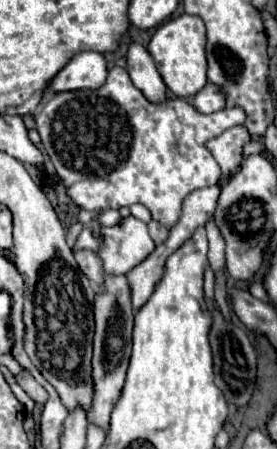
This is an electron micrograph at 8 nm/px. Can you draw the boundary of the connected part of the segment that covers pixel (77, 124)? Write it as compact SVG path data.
M113 67L113 69L109 71L109 77L107 77L105 85L99 87L99 89L95 89L95 91L91 91L91 89L81 89L81 91L61 91L61 93L49 95L49 97L45 99L45 103L43 103L43 107L41 107L41 113L37 113L37 117L35 117L35 121L37 121L37 131L39 131L39 135L41 135L41 143L43 143L45 151L47 151L47 155L49 155L51 163L55 165L57 175L63 179L63 185L65 185L65 189L67 189L67 195L71 197L71 201L73 201L77 207L81 207L81 209L91 209L91 211L101 211L101 209L111 209L111 207L113 207L113 209L121 209L121 207L129 207L129 205L133 205L133 203L141 203L141 205L145 205L145 207L151 211L151 215L157 215L157 221L163 223L165 227L171 227L171 223L175 223L175 219L179 219L179 207L181 207L181 201L183 201L185 195L189 195L189 193L195 191L195 189L215 185L215 183L219 181L219 177L221 177L221 167L219 167L219 163L213 159L213 155L207 151L205 141L211 139L211 137L221 135L221 133L223 133L225 129L229 129L229 127L235 127L235 125L243 123L243 119L245 119L245 115L243 115L243 109L239 109L239 107L221 109L221 111L217 111L217 113L203 115L203 113L195 111L195 109L191 107L191 103L187 103L187 101L181 99L181 97L169 97L169 99L165 99L163 103L151 103L151 101L133 85L129 73L127 73L123 67Z

